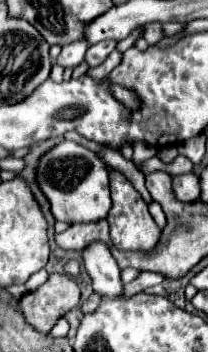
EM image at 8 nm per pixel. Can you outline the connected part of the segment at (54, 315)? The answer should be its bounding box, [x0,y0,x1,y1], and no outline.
[21,274,79,334]

